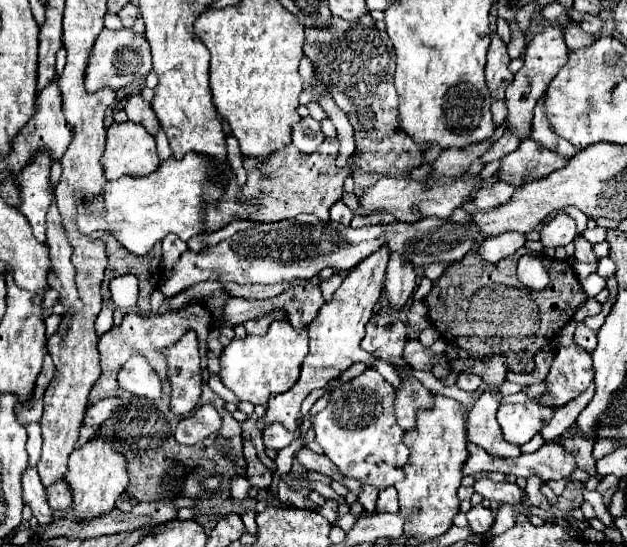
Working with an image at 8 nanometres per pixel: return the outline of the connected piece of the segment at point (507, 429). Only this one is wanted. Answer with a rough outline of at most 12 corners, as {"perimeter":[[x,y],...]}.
{"perimeter":[[535,402],[501,404],[497,422],[507,442],[523,446],[551,420]]}

